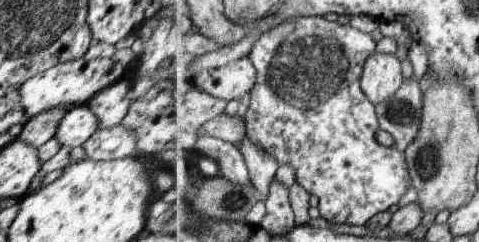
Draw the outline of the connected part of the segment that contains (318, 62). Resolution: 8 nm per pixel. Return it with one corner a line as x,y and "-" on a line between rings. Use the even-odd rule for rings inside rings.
322,16
299,17
292,22
285,21
268,31
265,31
260,39
254,44
249,54
251,62
258,72
258,79
255,88
251,92
252,103
246,112
246,131
250,139
265,149
271,156
277,159
279,164
292,165
295,172
295,181
304,186
310,194
314,194
319,200
319,211
321,216
332,223
347,223
357,226
366,226
366,222
372,220
376,214
384,213
393,204
399,204
401,198
407,194
412,184
412,176
409,172
409,163
405,151
392,144
388,147
382,146
375,140
377,130
381,129
380,118
376,111
376,104
373,104
361,86
362,72
364,71
367,59
375,53
376,42
372,36
363,33
349,25
340,25
337,22
327,22

